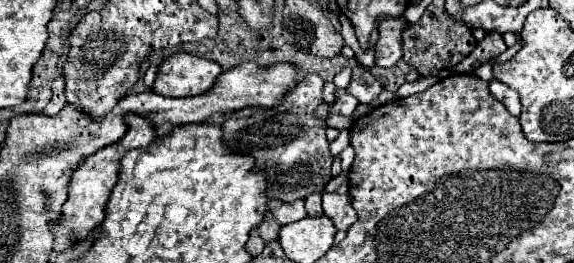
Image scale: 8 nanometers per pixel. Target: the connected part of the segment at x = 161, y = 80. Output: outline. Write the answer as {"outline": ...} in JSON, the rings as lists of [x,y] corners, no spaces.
{"outline":[[[175,53],[157,67],[157,79],[153,91],[165,97],[191,97],[205,93],[219,77],[221,67],[215,61]]]}

